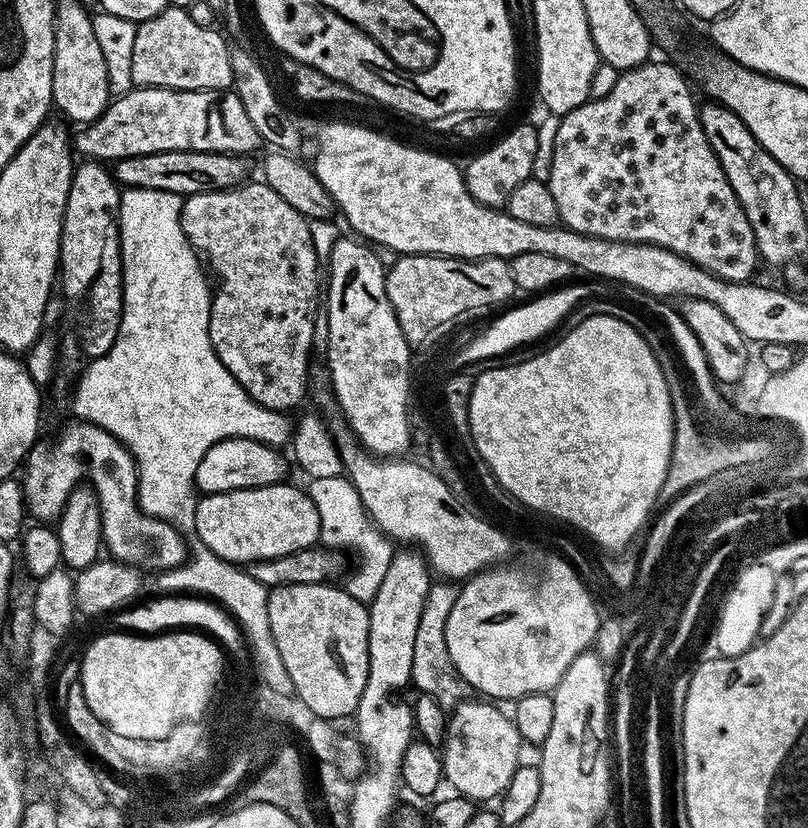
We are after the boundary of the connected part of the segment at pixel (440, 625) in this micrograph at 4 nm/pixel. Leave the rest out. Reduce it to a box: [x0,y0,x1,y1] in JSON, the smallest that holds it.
[411,581,470,712]

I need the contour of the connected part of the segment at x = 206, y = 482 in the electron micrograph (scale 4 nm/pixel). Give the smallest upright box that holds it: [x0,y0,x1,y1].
[194,438,289,496]

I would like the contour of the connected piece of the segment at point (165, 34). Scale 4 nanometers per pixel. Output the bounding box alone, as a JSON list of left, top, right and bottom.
[130,8,234,92]

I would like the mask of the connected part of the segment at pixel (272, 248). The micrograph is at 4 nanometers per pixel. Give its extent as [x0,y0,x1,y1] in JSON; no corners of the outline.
[180,182,322,412]

